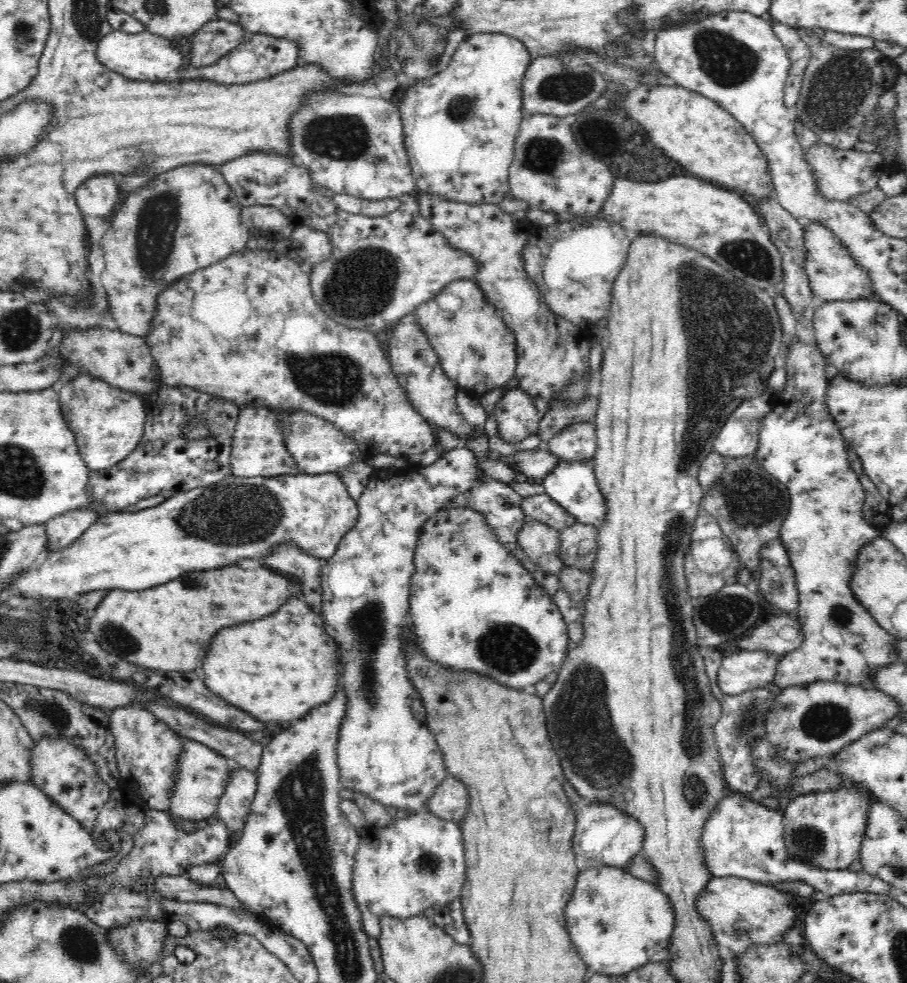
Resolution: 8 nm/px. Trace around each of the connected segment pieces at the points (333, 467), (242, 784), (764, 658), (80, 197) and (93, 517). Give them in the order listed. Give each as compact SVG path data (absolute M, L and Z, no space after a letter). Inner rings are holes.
M296 412L294 420L292 420L292 432L300 438L286 438L286 447L294 457L294 461L298 464L300 470L306 475L318 475L327 473L340 473L342 469L350 466L351 462L364 457L362 451L358 447L358 443L351 437L342 433L332 423L324 421L320 417L310 415L308 413ZM301 425L309 425L308 432L301 430Z
M233 764L232 778L220 798L216 815L228 827L232 844L242 834L257 791L257 775Z
M741 650L724 656L717 672L718 686L728 696L768 687L773 683L779 660L778 654L767 650Z
M92 176L75 190L75 201L81 212L104 218L108 216L120 198L120 187L114 176Z
M89 507L84 510L70 510L60 516L54 516L46 522L45 529L48 535L48 552L68 549L85 534L86 530L98 520L100 514Z

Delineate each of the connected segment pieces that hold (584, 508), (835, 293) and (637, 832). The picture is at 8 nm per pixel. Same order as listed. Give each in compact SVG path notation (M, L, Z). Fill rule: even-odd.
M559 460L557 468L543 481L545 493L562 505L576 520L576 522L584 524L593 524L599 527L604 521L607 511L605 498L601 493L598 481L596 481L596 473L594 473L594 461L576 460L577 462L564 462Z
M804 221L805 232L805 269L813 293L823 302L875 298L871 289L870 277L851 257L848 249L839 238L818 221Z
M605 802L586 805L576 816L573 851L588 860L602 862L606 866L625 867L642 851L645 830L638 820Z

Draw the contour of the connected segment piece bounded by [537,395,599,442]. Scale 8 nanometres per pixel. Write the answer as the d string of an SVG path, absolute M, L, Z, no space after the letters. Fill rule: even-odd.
M589 396L582 402L563 404L560 399L550 399L548 412L539 423L537 436L544 442L552 441L554 436L562 433L567 426L577 423L595 423L595 415L599 407L598 397Z

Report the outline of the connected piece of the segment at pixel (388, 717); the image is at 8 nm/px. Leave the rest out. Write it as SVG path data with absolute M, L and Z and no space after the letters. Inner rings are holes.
M460 445L446 452L441 457L438 457L434 464L428 467L418 465L400 470L394 468L376 470L370 478L369 484L366 485L366 488L357 500L359 515L354 528L352 528L350 532L347 532L342 538L334 556L332 556L332 560L327 559L328 564L321 567L320 584L322 585L322 604L320 615L324 619L325 624L328 624L328 630L334 628L334 632L336 632L334 638L336 638L336 642L340 642L340 648L342 648L342 654L340 654L340 660L342 660L341 676L343 678L344 691L346 691L346 697L348 697L346 716L342 718L342 724L340 724L336 748L337 763L338 767L340 767L340 783L342 783L342 788L350 788L354 793L360 792L368 795L375 801L382 803L382 805L386 805L390 810L392 810L392 808L403 810L403 815L428 812L426 806L427 800L430 798L431 794L434 794L438 783L443 778L446 778L447 773L447 768L442 758L442 751L439 749L434 735L431 733L431 730L426 728L423 721L414 718L411 706L415 699L416 690L410 679L408 679L406 657L402 650L403 644L407 641L407 636L414 632L414 627L411 625L409 618L410 578L412 578L412 574L414 574L414 570L416 570L416 565L414 565L414 552L417 550L418 540L421 534L420 530L422 530L424 522L426 522L428 518L432 518L442 506L445 506L456 496L460 496L460 494L472 490L472 486L477 484L481 476L479 469L480 461L481 460L472 453L472 450L469 450L469 448L464 445ZM336 564L338 564L338 570L336 570L336 574L332 576L332 568L334 568ZM350 566L352 566L354 570L364 572L364 578L366 578L366 576L372 578L372 580L370 580L370 586L366 586L366 592L360 594L360 596L356 596L356 598L350 596L350 594L348 594L348 596L346 596L346 594L340 594L342 590L338 590L338 594L336 594L336 576L338 576L338 572L340 572L340 574L346 574L346 572L350 570Z

